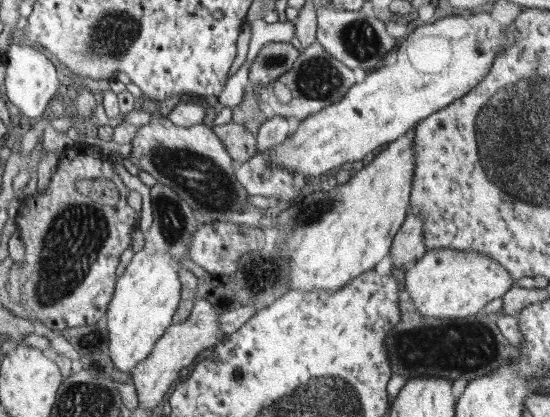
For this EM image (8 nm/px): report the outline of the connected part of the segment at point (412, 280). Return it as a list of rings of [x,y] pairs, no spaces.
[[[433,249],[407,268],[405,292],[409,292],[409,298],[421,316],[467,318],[479,313],[495,298],[503,298],[514,281],[505,266],[477,250]]]

